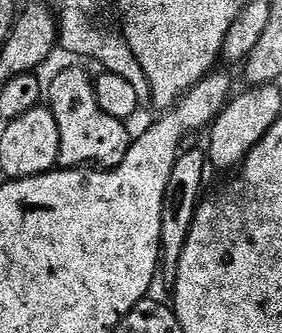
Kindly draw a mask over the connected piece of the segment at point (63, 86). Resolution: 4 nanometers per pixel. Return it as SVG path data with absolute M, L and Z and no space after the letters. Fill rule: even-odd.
M82 66L64 70L47 90L48 106L55 117L55 125L59 125L59 163L62 168L81 169L86 165L96 165L101 169L118 167L129 152L131 134L125 128L128 126L122 120L107 117L107 113L99 109L93 85L94 80Z

